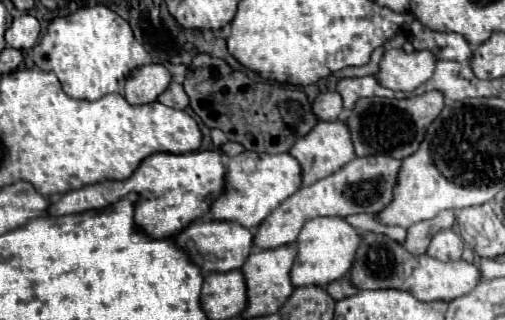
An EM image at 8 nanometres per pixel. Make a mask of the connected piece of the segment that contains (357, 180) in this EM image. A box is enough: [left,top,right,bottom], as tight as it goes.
[253,155,401,249]

